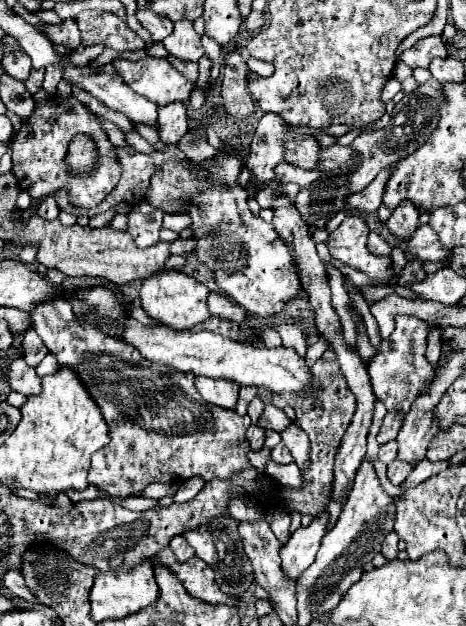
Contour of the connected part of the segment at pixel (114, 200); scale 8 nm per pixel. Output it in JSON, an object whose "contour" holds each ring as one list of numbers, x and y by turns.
{"contour":[[117,150,117,154,121,154,121,168,123,168,121,180,113,188,113,192,99,204,99,208,93,208,91,214,87,214,87,216,101,214,119,202,137,204,143,200,143,196,149,188,149,178,155,172,155,164,151,164,149,158,139,152]]}

